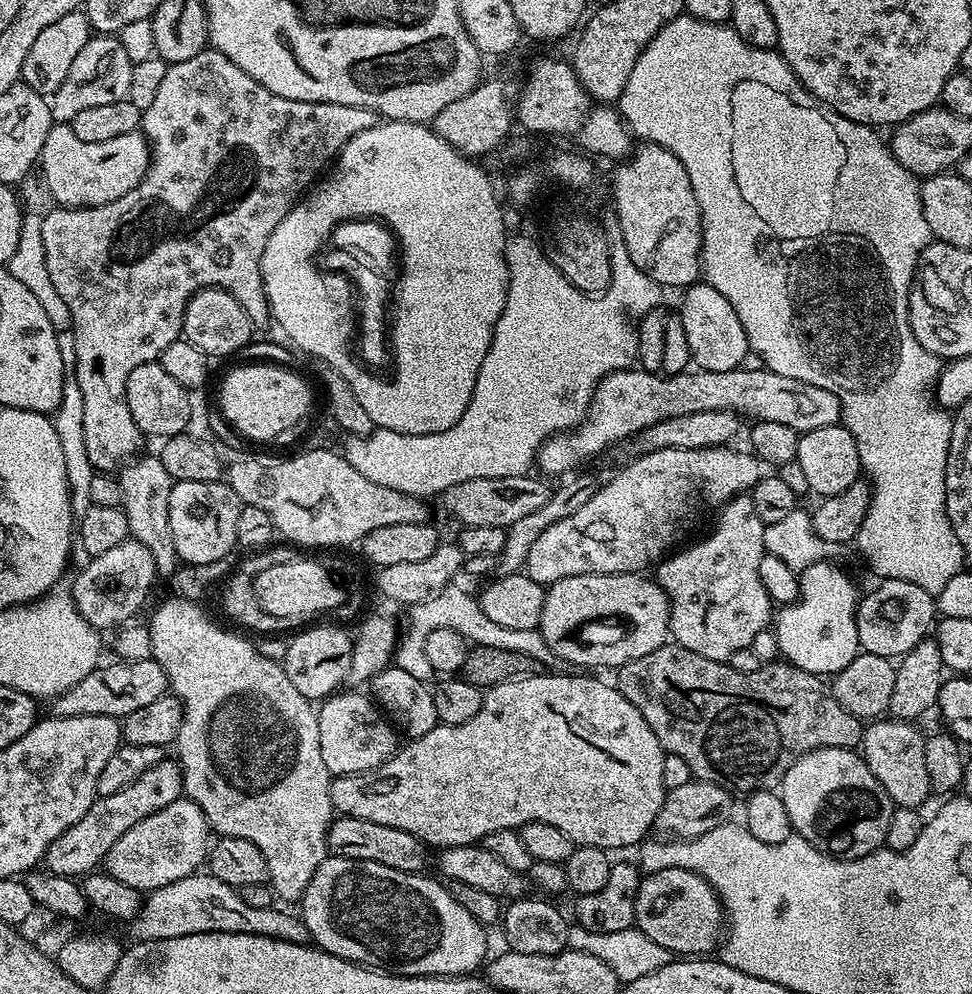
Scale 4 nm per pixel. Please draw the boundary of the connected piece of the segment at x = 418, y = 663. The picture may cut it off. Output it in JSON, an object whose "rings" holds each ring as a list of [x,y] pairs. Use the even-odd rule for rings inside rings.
{"rings":[[[456,587],[443,588],[437,596],[432,596],[426,602],[411,605],[409,612],[412,613],[408,616],[408,629],[405,632],[403,629],[396,646],[395,667],[406,670],[406,674],[412,675],[413,678],[427,681],[433,675],[433,671],[430,662],[426,662],[426,634],[430,634],[430,630],[439,628],[458,630],[458,634],[465,636],[473,645],[492,646],[529,655],[543,666],[557,663],[557,656],[550,650],[550,646],[546,646],[539,628],[509,630],[507,626],[498,626],[498,622],[490,622],[490,618],[482,614],[480,601],[473,593],[471,596],[470,593],[463,592],[462,589]]]}

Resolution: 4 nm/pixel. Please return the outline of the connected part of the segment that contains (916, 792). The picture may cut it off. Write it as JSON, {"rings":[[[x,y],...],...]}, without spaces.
{"rings":[[[877,718],[867,725],[864,729],[862,741],[862,755],[870,774],[882,782],[886,794],[891,798],[893,805],[901,808],[921,807],[927,796],[930,796],[932,787],[930,786],[930,774],[926,774],[926,754],[924,753],[924,736],[916,729],[915,723],[895,718]]]}

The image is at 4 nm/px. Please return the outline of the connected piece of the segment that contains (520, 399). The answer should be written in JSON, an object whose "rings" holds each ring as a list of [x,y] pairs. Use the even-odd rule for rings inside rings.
{"rings":[[[512,234],[505,239],[504,257],[508,267],[508,293],[502,318],[494,326],[490,350],[482,358],[478,378],[474,382],[474,394],[470,406],[450,426],[438,434],[398,434],[398,430],[373,427],[368,436],[348,436],[342,454],[370,482],[386,486],[386,490],[398,490],[421,498],[436,497],[462,482],[474,478],[510,478],[523,476],[528,467],[536,464],[541,446],[559,432],[567,432],[584,421],[590,398],[604,376],[621,372],[637,363],[636,330],[628,321],[628,308],[635,314],[651,312],[661,307],[660,299],[665,289],[654,278],[642,274],[630,259],[624,241],[611,241],[609,250],[610,282],[602,294],[588,295],[576,289],[548,260],[540,248],[528,236]]]}

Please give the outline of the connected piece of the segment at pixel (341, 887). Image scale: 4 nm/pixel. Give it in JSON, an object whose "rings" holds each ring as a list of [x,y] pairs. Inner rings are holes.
{"rings":[[[329,855],[328,859],[320,863],[318,870],[314,870],[314,878],[310,878],[310,886],[306,886],[304,896],[298,902],[298,908],[300,908],[298,912],[308,927],[311,943],[324,952],[334,954],[343,960],[390,972],[394,976],[466,976],[475,973],[476,967],[480,963],[481,967],[489,955],[488,936],[484,933],[487,932],[485,925],[480,924],[478,918],[474,918],[474,914],[469,914],[464,907],[458,906],[458,902],[454,902],[447,887],[439,879],[436,880],[431,880],[428,874],[390,870],[390,866],[382,866],[373,860],[351,860],[350,858]]]}

